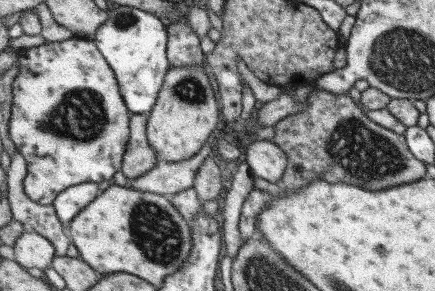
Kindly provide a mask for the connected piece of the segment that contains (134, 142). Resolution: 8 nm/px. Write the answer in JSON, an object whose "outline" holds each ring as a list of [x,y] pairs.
{"outline":[[[147,114],[129,116],[129,138],[119,169],[124,177],[136,179],[157,164],[157,155],[147,142],[145,125]]]}

